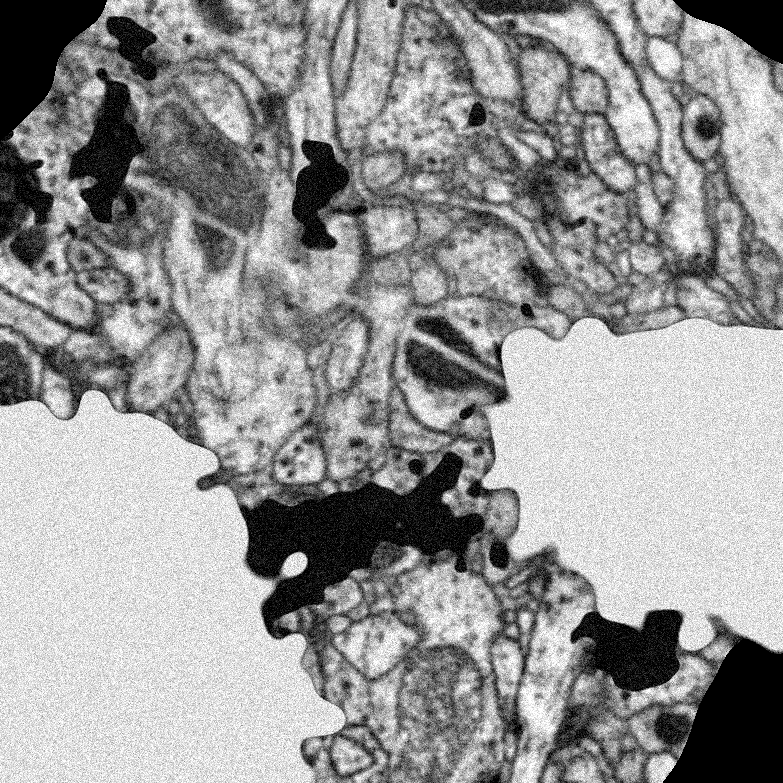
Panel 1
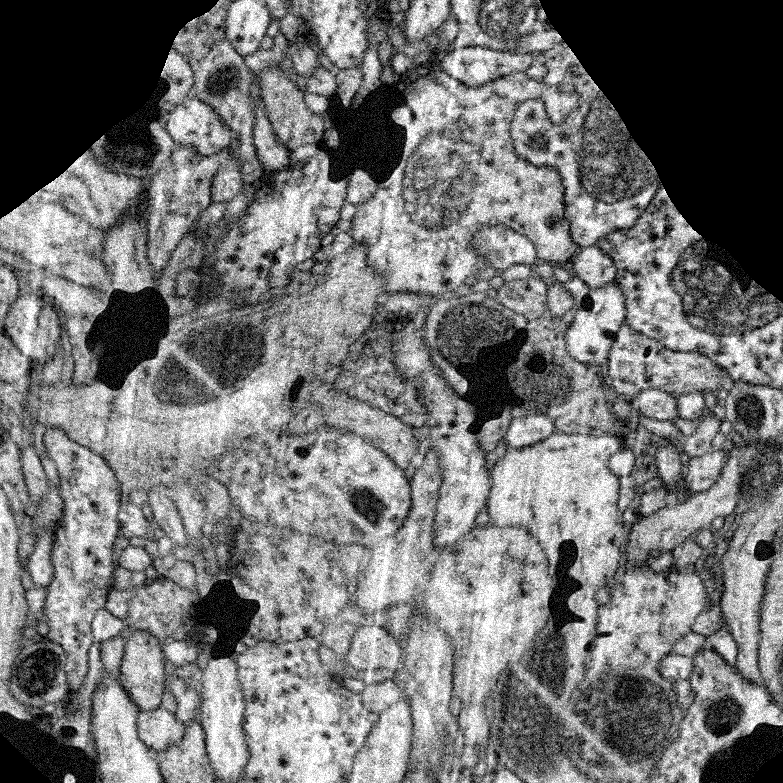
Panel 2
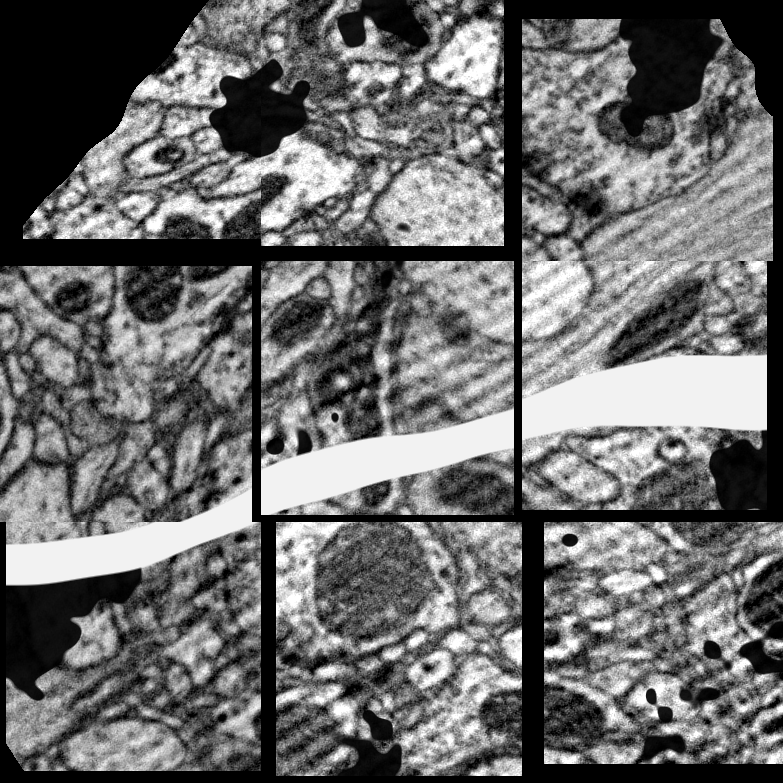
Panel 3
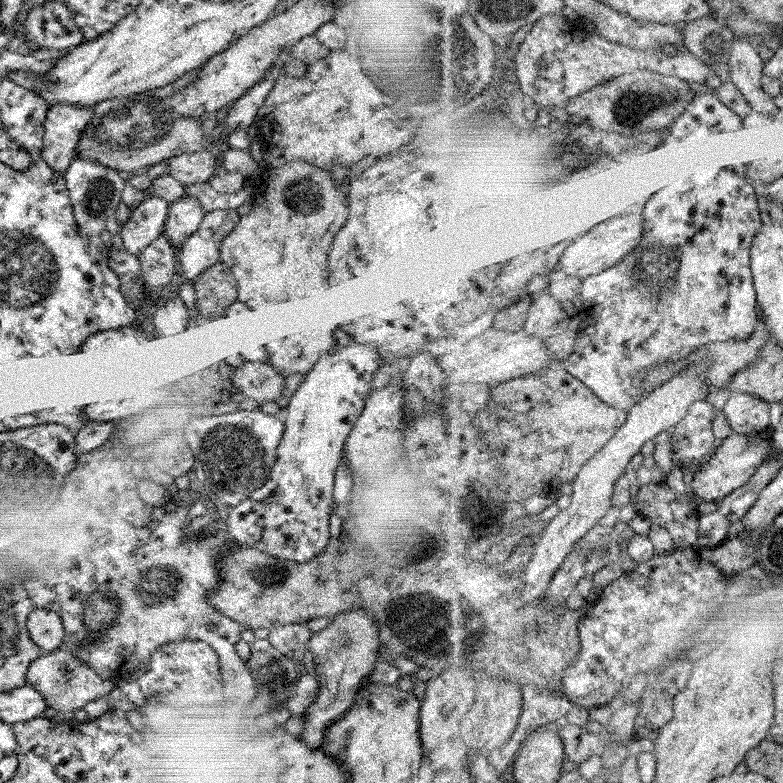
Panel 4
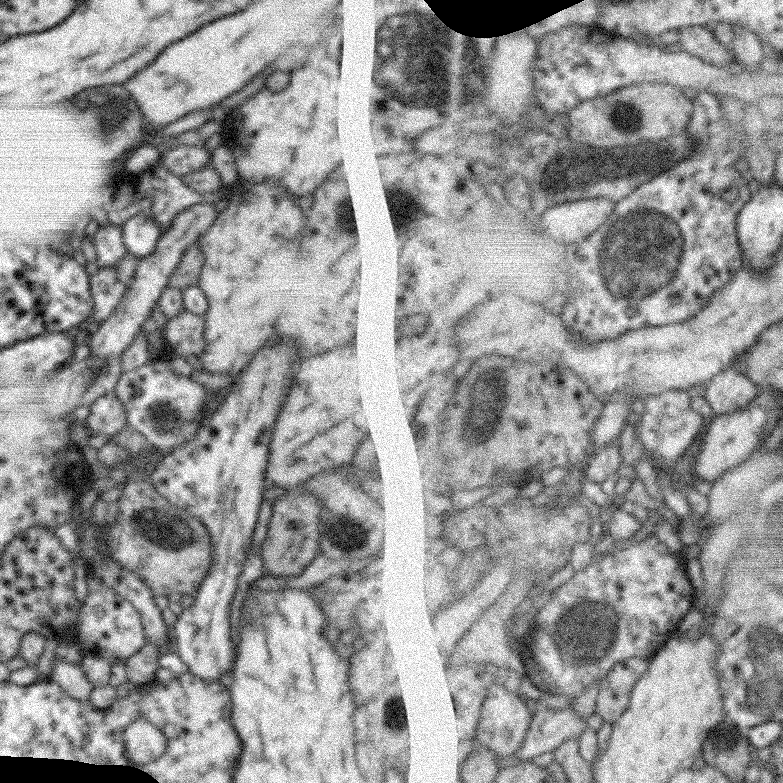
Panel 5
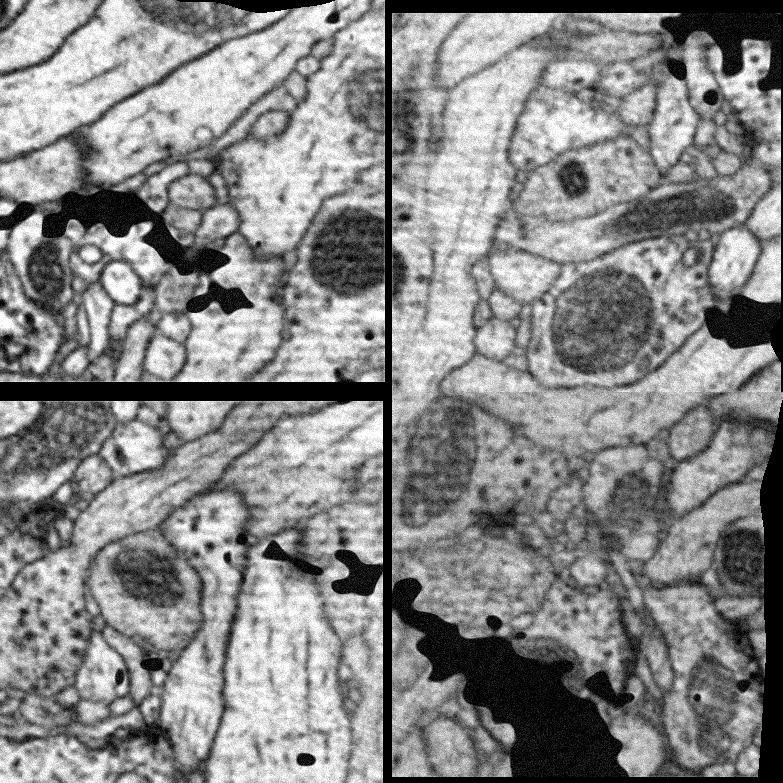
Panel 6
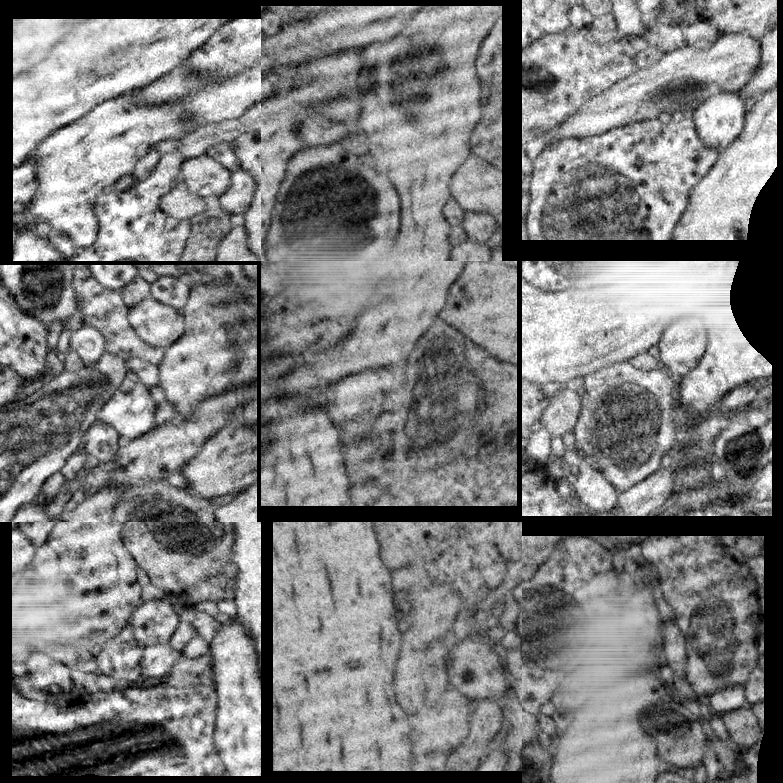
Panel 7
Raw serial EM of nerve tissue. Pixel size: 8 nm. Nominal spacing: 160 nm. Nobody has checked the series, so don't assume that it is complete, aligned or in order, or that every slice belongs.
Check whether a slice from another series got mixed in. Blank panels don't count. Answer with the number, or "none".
3

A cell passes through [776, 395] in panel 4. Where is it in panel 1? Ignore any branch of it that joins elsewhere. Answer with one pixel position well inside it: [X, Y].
[546, 73]

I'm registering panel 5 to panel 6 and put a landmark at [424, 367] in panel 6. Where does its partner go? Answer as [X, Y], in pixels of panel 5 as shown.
[463, 302]

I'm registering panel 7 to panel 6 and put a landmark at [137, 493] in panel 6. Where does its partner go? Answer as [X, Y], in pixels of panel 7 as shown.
[151, 450]

